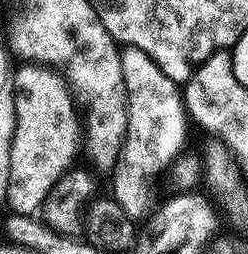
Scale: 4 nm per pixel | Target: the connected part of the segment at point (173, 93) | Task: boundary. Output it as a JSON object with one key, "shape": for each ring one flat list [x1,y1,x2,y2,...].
{"shape":[[135,46,122,50,122,71,126,85,126,107,128,108,128,128,122,145,120,165,113,173,114,190,112,196,124,208,128,217,142,220,155,209,154,189,158,177,165,175,170,165,183,153,186,142,186,104,179,83,172,81,159,66]]}

